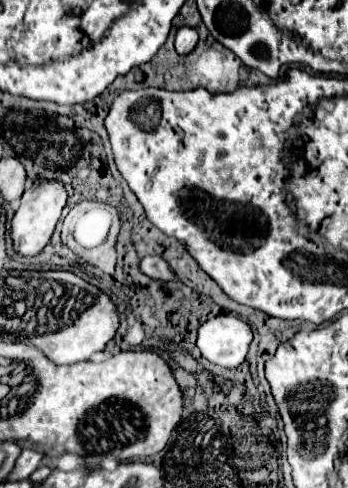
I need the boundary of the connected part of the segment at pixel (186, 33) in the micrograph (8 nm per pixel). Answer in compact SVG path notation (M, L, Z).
M179 28L177 36L175 36L175 50L179 54L189 54L195 48L195 42L199 40L195 28Z

